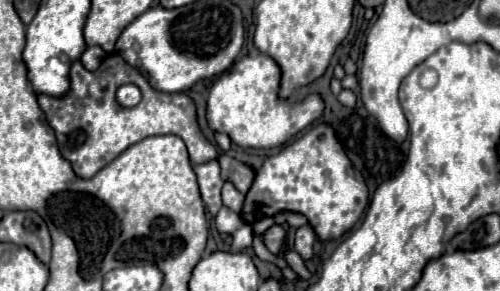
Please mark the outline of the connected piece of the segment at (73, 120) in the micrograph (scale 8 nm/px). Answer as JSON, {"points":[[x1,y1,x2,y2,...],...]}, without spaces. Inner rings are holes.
{"points":[[111,54,111,58,105,58,99,70,95,72,87,72,83,64,77,60,71,64,69,80,71,86,65,96,37,94,37,102,45,112,51,128,55,130,61,156,67,162,71,162,73,172,79,178,95,176,105,164,117,158,125,148,155,134,175,134,183,138,193,164,203,164,217,158,217,148,201,134,197,126,193,100,185,94,165,94,165,92,157,92,155,88,149,88,145,76,141,76,133,66,125,64,121,56],[129,82,139,86,143,92,141,102,133,108,121,106,115,96,117,88]]}

